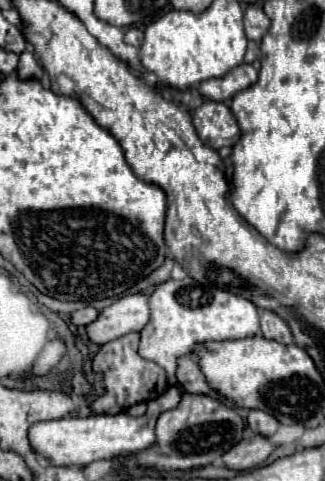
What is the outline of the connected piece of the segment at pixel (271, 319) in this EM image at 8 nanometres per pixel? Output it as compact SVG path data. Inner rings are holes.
M260 311L260 329L262 329L264 339L278 341L282 345L292 345L294 343L290 327L272 311Z

